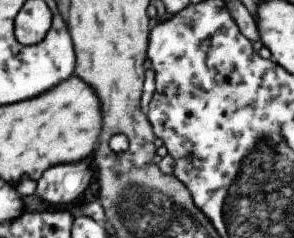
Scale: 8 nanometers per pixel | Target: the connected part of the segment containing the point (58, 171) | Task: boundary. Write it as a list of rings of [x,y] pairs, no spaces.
[[[86,162],[50,167],[37,182],[35,194],[49,205],[72,203],[88,188],[92,173]]]

